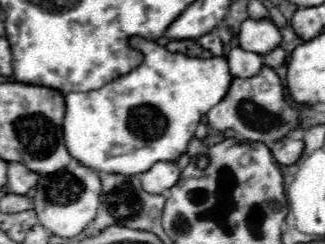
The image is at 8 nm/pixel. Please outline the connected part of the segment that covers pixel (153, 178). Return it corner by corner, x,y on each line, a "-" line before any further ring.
157,162
147,172
143,172
141,184
151,194
163,194
175,184
175,180
179,180
179,176
181,170
175,162

